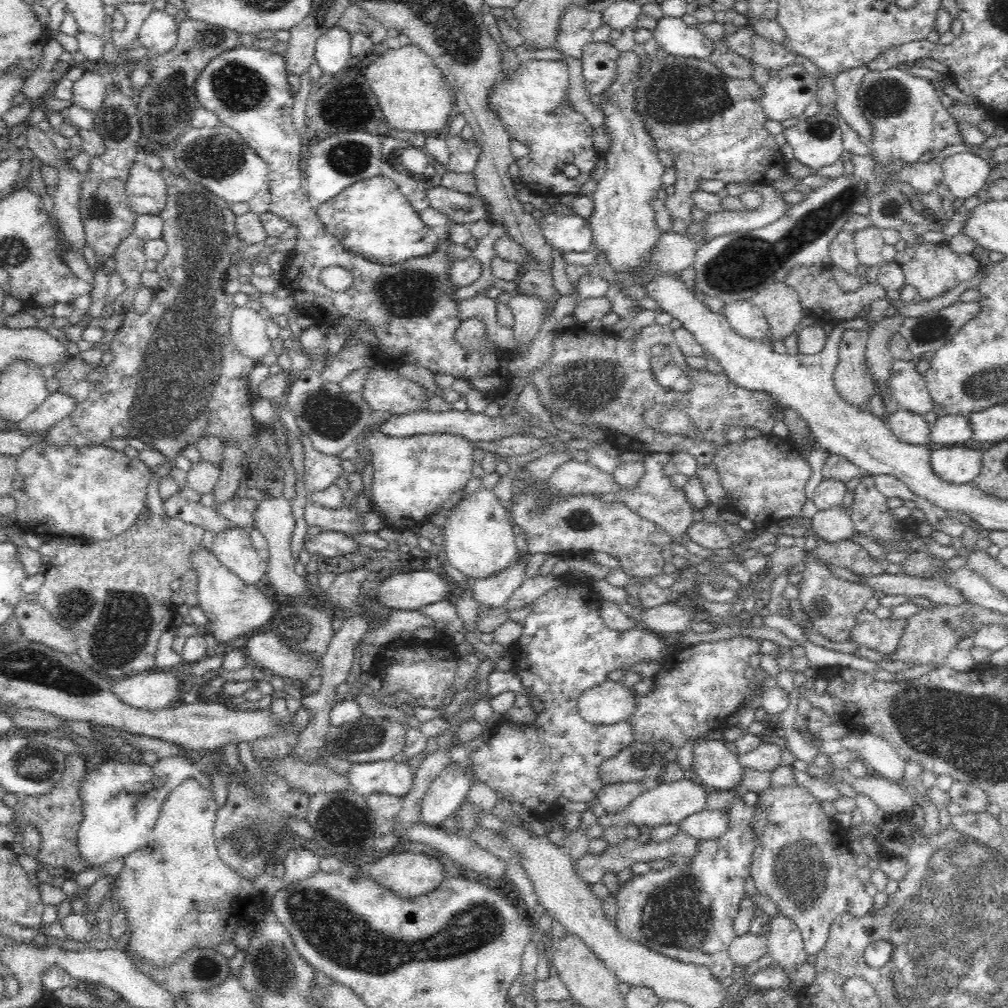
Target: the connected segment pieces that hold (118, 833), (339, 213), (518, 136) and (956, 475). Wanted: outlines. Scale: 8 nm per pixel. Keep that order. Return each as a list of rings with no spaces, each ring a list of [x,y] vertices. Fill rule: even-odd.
[[[112,756],[89,770],[81,786],[85,802],[84,818],[78,833],[79,852],[86,863],[99,866],[117,858],[125,858],[148,844],[160,806],[172,790],[187,778],[202,778],[204,766],[198,770],[190,761],[178,757],[162,759],[154,766],[145,763],[121,763]]]
[[[383,175],[356,182],[317,208],[318,216],[329,234],[346,250],[382,265],[430,258],[438,252],[439,232],[426,225],[399,187]]]
[[[521,57],[518,64],[506,72],[504,80],[497,80],[489,94],[492,112],[502,122],[510,137],[520,141],[528,148],[528,154],[515,160],[520,169],[521,184],[536,194],[561,196],[578,194],[592,176],[594,167],[599,162],[598,152],[593,146],[594,130],[585,116],[578,112],[558,114],[557,109],[565,102],[568,95],[568,65],[561,60],[537,60]],[[566,164],[578,167],[580,175],[577,178],[568,178],[563,174]]]
[[[944,446],[931,451],[934,474],[943,481],[964,484],[974,480],[982,470],[983,453],[964,446]]]

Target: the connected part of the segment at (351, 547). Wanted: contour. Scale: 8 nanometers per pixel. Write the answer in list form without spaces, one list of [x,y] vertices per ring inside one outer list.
[[[324,531],[305,545],[311,555],[318,553],[327,558],[346,556],[353,552],[356,554],[362,550],[362,545],[354,539],[354,536],[336,531]]]

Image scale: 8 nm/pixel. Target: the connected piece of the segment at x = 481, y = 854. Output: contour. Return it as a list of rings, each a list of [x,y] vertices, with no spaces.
[[[422,822],[407,832],[407,838],[438,848],[442,854],[452,858],[458,865],[467,866],[474,873],[484,874],[489,879],[500,879],[507,872],[505,862],[481,849],[476,843],[458,835],[446,833],[442,829],[432,829]]]

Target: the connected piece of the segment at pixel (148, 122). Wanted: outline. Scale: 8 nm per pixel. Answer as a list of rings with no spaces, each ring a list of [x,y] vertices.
[[[185,19],[179,24],[176,46],[170,52],[160,56],[151,56],[142,63],[149,69],[151,79],[148,84],[137,91],[137,95],[133,98],[137,104],[137,114],[140,116],[142,133],[144,133],[144,138],[140,140],[139,144],[142,148],[138,150],[141,155],[156,152],[161,147],[173,148],[177,144],[180,134],[186,126],[190,125],[194,115],[196,76],[215,56],[224,51],[232,50],[234,47],[243,46],[240,42],[242,34],[227,29],[222,29],[224,40],[220,44],[202,46],[202,44],[198,44],[198,36],[204,34],[206,30],[208,30],[208,25],[204,22]]]

